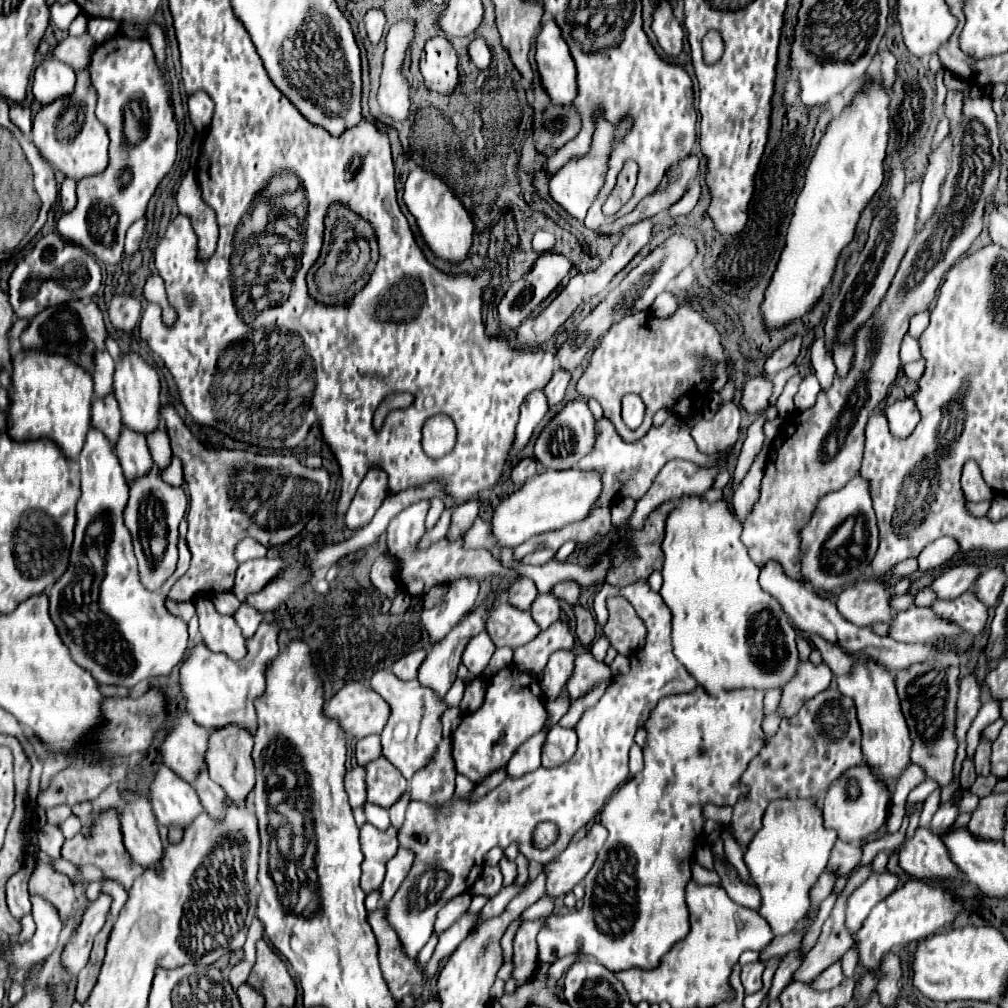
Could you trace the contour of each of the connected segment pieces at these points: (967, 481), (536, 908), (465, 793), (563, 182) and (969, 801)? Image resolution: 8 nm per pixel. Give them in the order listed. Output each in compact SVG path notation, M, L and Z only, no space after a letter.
M967 460L965 466L963 466L961 488L965 492L965 498L973 500L973 502L983 502L983 500L993 498L993 490L987 486L987 482L981 476L979 466L973 460Z
M539 898L533 906L529 906L527 910L521 912L519 920L525 922L525 920L535 920L535 916L545 916L547 912L553 910L553 898Z
M457 774L457 778L455 778L455 784L457 784L457 790L455 790L455 796L459 796L459 798L469 798L471 794L473 794L473 782L467 778L467 776L463 776L463 774Z
M601 110L596 112L594 122L595 132L593 133L591 142L591 152L587 152L581 158L575 158L573 162L569 160L567 166L561 166L559 172L551 178L551 184L549 184L549 190L551 190L553 200L561 208L565 208L577 220L585 220L587 210L591 208L591 204L595 202L599 190L603 188L605 174L607 174L607 168L609 168L609 154L613 150L613 142L615 140L621 140L631 130L631 124L633 124L629 116L625 116L619 124L611 124L604 119Z
M965 790L960 801L959 813L969 812L972 813L978 806L979 798L970 793L968 790Z

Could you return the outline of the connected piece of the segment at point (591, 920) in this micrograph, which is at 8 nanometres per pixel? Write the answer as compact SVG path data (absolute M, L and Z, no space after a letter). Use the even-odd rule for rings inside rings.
M699 686L695 688L695 692L691 694L675 694L675 696L667 696L663 698L655 712L651 714L651 718L647 720L645 728L649 732L647 744L643 748L645 754L645 768L643 772L635 774L627 784L623 784L619 790L613 792L613 796L609 798L609 802L603 806L601 810L601 818L599 822L605 826L607 830L607 840L603 844L603 848L597 854L597 860L593 864L593 868L587 872L587 876L583 878L583 886L585 886L585 904L579 912L573 912L571 916L551 916L551 920L547 920L547 924L543 926L543 930L537 936L537 944L539 944L539 960L541 962L555 962L557 958L563 958L567 954L581 954L581 956L593 956L599 964L603 964L607 970L611 972L621 972L625 968L631 966L639 966L639 968L655 968L661 960L661 956L671 948L671 944L675 944L677 940L681 940L687 932L689 932L689 914L687 914L687 904L685 904L685 886L691 880L691 858L695 858L695 844L701 836L701 826L703 826L703 804L713 802L717 806L731 806L735 804L735 800L739 800L739 792L743 792L743 788L739 788L739 776L743 774L743 768L747 768L747 764L755 758L755 752L759 752L759 748L765 744L765 736L761 730L761 722L763 722L763 692L755 692L755 690L731 690L731 692L723 692L719 696L711 696L705 694ZM601 914L601 930L597 928L595 916Z

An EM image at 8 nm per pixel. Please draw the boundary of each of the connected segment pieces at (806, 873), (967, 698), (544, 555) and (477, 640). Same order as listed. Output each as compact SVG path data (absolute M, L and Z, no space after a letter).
M775 800L775 804L767 806L767 812L763 816L763 828L755 834L755 840L751 840L743 860L762 898L759 914L769 922L775 936L793 932L797 922L803 920L803 916L807 914L811 906L809 892L815 886L821 872L825 870L833 844L835 844L835 832L823 828L821 808L815 808L811 800L799 800L799 804L791 804L791 800Z
M967 674L961 680L961 690L957 698L957 714L955 714L955 740L963 742L965 734L977 716L981 708L981 694L979 694L979 684L973 674Z
M537 550L537 552L525 556L525 558L519 560L519 562L521 562L521 564L545 564L545 562L551 560L551 558L555 558L555 552L551 552L551 550Z
M479 632L475 638L471 638L463 650L463 656L461 656L461 662L467 666L467 670L473 674L473 676L479 676L485 666L489 664L491 656L495 652L495 644L491 642L489 634L487 632Z

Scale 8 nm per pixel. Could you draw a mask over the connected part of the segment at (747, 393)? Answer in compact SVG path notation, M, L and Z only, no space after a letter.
M765 376L753 378L745 384L741 404L747 412L763 412L769 406L769 398L773 392L773 382Z

